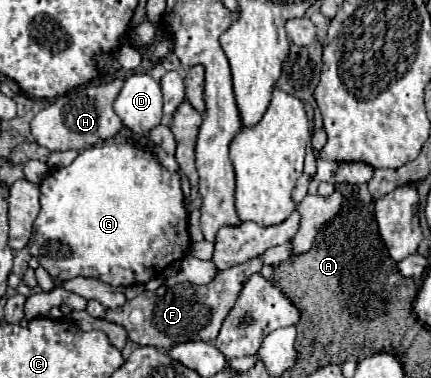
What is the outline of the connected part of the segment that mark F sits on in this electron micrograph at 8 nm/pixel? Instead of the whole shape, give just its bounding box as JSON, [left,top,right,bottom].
[86,257,262,351]

